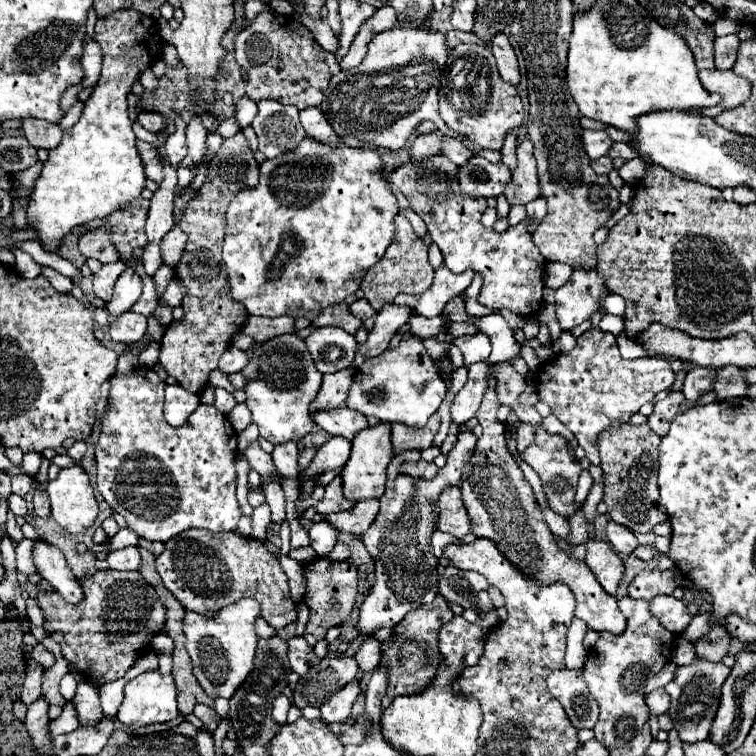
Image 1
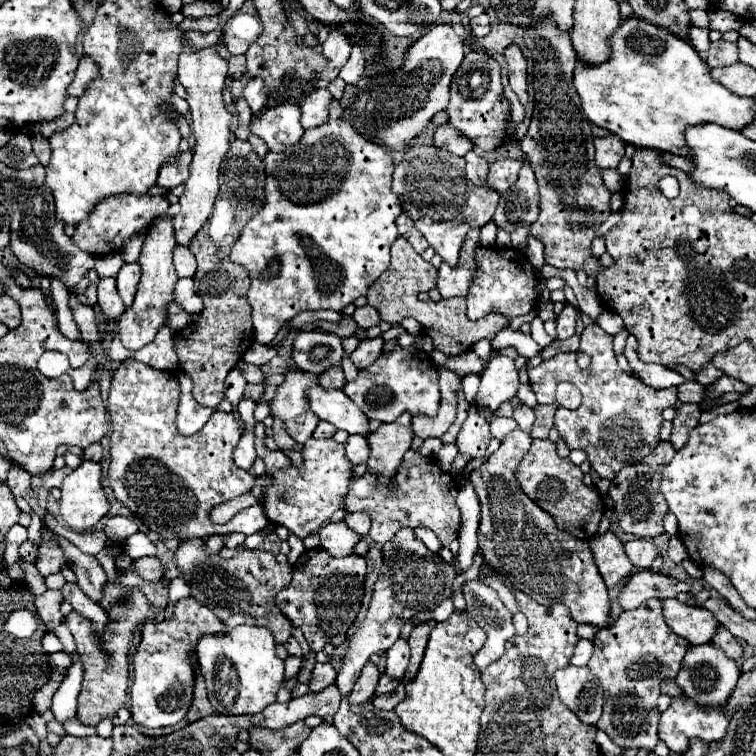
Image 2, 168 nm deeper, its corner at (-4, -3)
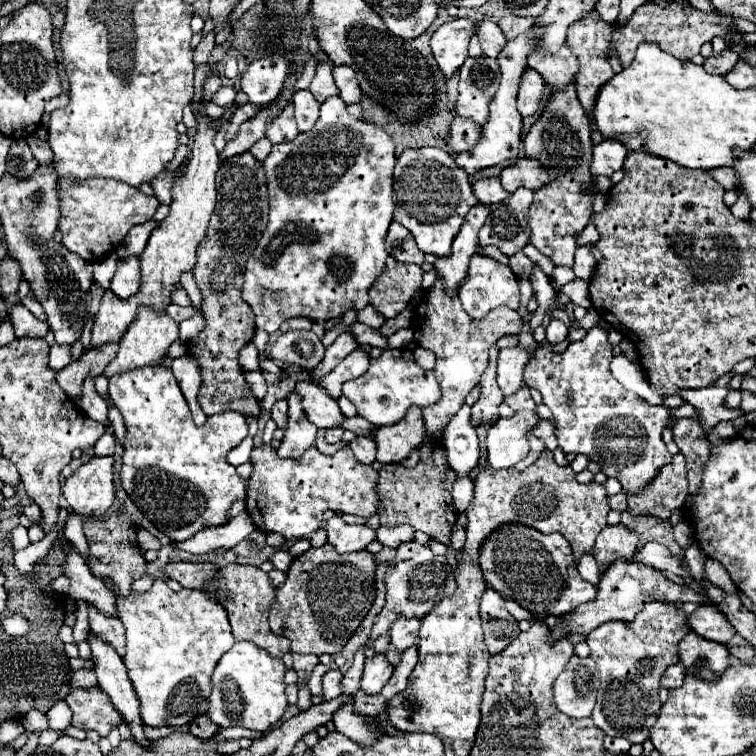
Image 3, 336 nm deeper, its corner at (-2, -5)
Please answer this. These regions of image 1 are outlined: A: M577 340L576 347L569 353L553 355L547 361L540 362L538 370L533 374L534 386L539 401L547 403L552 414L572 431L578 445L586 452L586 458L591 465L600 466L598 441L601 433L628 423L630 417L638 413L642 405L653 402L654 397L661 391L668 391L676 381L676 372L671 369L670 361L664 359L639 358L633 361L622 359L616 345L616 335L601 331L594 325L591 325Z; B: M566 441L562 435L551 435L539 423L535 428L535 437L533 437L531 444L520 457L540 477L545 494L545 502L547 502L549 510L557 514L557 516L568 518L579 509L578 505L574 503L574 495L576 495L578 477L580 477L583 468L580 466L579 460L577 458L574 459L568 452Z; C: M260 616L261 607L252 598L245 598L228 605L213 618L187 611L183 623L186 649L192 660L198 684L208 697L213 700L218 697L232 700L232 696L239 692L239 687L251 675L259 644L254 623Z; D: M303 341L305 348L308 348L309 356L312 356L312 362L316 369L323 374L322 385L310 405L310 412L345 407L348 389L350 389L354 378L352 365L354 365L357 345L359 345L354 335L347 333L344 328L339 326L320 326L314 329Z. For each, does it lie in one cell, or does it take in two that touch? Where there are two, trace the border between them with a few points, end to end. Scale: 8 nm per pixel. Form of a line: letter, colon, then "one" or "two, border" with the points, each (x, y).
A: one
B: one
C: one
D: two, border (351, 367), (337, 371), (323, 374)

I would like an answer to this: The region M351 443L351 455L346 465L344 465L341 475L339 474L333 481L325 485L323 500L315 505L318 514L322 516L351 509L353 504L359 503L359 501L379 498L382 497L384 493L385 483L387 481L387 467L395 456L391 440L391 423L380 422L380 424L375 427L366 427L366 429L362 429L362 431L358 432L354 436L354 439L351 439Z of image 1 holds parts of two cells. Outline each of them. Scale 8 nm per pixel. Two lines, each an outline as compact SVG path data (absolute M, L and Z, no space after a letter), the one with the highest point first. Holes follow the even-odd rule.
M380 422L375 427L366 427L366 429L358 432L354 436L354 439L351 439L351 443L352 450L350 458L348 458L348 462L344 465L341 472L344 496L353 504L359 503L359 501L367 501L367 499L382 497L387 481L387 467L395 456L391 440L391 423Z
M339 474L333 481L325 485L323 500L315 505L318 514L325 516L351 509L353 503L344 496L343 479Z

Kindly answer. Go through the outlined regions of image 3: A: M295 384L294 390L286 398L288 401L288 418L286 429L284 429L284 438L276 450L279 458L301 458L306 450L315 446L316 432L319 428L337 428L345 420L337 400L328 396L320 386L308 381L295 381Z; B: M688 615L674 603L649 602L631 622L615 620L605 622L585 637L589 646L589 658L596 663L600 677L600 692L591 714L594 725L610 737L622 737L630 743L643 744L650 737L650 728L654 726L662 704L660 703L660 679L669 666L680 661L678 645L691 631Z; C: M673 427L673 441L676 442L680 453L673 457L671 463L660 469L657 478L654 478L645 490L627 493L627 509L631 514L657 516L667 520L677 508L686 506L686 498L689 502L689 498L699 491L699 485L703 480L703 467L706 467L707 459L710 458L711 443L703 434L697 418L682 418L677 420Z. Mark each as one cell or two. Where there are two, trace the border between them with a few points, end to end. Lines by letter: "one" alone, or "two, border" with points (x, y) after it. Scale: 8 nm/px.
A: two, border (292, 391), (300, 398), (301, 408), (305, 416), (318, 428)
B: one
C: two, border (680, 452), (687, 469), (686, 476), (688, 494), (690, 496)

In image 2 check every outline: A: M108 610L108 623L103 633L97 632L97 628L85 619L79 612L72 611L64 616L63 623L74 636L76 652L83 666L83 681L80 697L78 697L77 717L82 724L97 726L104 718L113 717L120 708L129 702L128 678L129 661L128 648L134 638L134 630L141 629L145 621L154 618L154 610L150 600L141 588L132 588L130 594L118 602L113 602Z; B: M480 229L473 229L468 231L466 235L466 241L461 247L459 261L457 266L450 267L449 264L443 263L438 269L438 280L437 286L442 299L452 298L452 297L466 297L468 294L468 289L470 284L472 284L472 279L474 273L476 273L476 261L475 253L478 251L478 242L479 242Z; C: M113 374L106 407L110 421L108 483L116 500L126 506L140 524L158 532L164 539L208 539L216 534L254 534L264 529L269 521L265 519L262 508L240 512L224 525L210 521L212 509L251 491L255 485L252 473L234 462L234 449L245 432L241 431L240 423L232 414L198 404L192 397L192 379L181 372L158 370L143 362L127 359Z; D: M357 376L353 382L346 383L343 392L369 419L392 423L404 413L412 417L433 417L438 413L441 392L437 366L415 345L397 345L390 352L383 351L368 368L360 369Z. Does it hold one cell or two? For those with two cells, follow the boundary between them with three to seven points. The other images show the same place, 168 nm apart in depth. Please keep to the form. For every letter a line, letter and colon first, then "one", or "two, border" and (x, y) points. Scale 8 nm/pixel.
A: one
B: one
C: two, border (176, 373), (180, 391), (175, 428), (180, 433), (190, 435), (198, 431), (215, 409)
D: one

